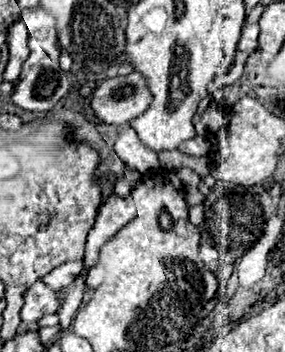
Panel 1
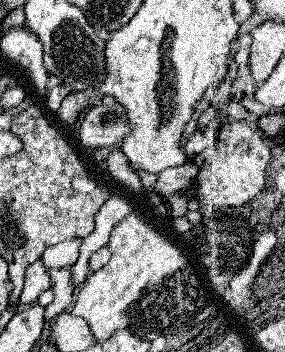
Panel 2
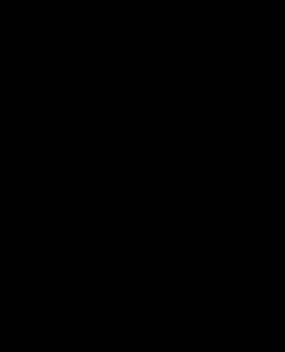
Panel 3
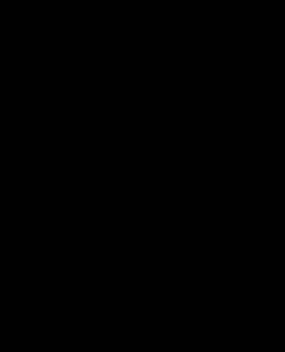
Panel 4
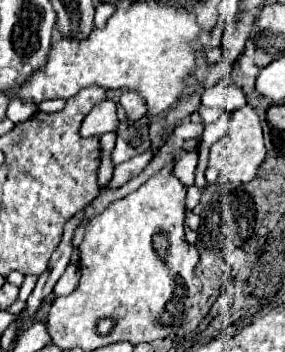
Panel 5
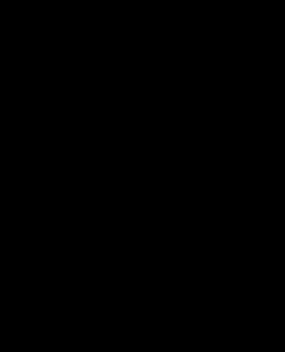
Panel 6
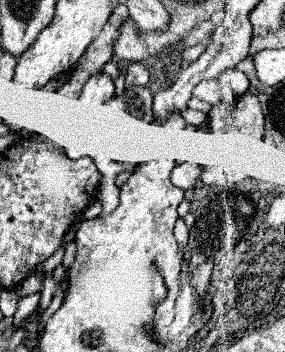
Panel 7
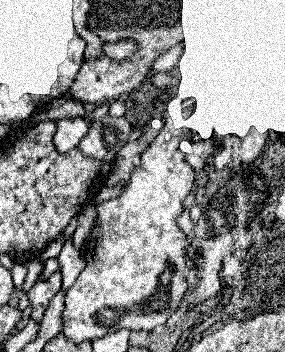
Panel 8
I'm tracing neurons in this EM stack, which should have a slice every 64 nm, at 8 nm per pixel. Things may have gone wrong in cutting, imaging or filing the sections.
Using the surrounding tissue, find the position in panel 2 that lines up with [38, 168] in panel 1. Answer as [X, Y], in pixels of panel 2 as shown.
[44, 146]

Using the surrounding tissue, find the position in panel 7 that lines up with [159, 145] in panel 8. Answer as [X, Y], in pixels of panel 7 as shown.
[145, 167]

